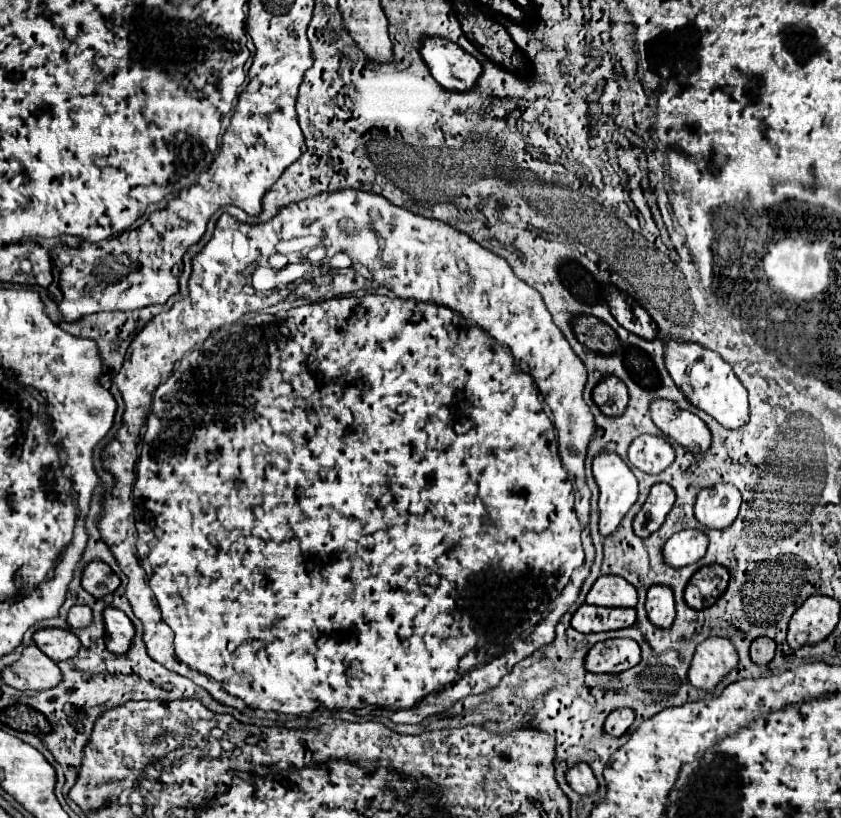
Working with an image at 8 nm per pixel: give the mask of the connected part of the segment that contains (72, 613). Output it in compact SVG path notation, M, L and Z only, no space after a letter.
M73 605L67 613L67 625L71 629L77 629L77 627L87 627L89 625L89 619L91 619L91 609L85 607L85 605Z

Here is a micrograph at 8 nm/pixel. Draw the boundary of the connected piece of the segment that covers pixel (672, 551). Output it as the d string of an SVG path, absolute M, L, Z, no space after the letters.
M685 529L685 531L675 533L667 541L663 549L663 557L671 567L685 567L701 559L707 551L707 545L709 545L709 537L703 531Z

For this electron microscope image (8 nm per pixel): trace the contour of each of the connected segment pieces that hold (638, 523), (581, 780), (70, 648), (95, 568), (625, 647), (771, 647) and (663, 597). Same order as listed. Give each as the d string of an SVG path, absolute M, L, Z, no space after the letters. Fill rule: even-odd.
M655 483L647 501L643 503L641 511L635 515L635 521L633 521L635 535L645 539L653 531L657 531L661 527L661 523L665 521L667 513L671 511L673 503L675 503L673 487L667 483Z
M577 763L573 765L567 773L567 783L573 791L581 793L581 795L589 795L589 793L595 793L597 791L597 779L591 771L591 767L587 763Z
M39 629L33 633L33 643L45 651L45 655L53 661L65 661L77 655L81 649L81 643L77 643L77 637L67 629Z
M91 561L81 575L81 585L85 587L85 591L99 599L111 595L119 587L119 583L119 577L103 561Z
M607 639L595 643L587 657L585 669L591 673L621 673L641 661L641 649L633 639Z
M757 637L751 643L751 659L757 665L767 665L775 655L775 641L769 637Z
M651 585L645 601L647 617L657 627L669 627L675 619L675 601L673 591L667 585Z

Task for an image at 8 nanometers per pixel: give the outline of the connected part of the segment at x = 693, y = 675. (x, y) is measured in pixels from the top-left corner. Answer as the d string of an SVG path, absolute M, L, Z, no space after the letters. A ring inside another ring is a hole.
M707 637L695 649L689 667L689 681L693 687L713 691L715 685L737 667L737 661L737 651L727 637Z

